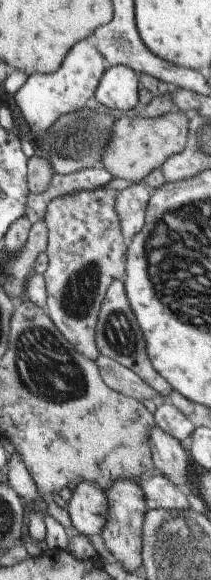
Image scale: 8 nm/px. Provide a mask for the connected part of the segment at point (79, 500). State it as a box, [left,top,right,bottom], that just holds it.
[66,482,107,539]

